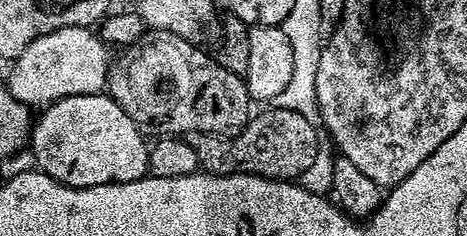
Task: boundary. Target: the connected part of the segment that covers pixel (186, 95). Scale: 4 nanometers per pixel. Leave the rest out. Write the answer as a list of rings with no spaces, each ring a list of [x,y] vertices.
[[[147,30],[135,43],[125,48],[126,55],[115,58],[110,64],[110,73],[106,76],[105,90],[111,99],[132,117],[132,121],[143,136],[184,137],[193,131],[209,135],[228,135],[242,130],[251,118],[252,100],[246,80],[219,65],[217,58],[202,52],[201,46],[176,37],[171,31]]]

